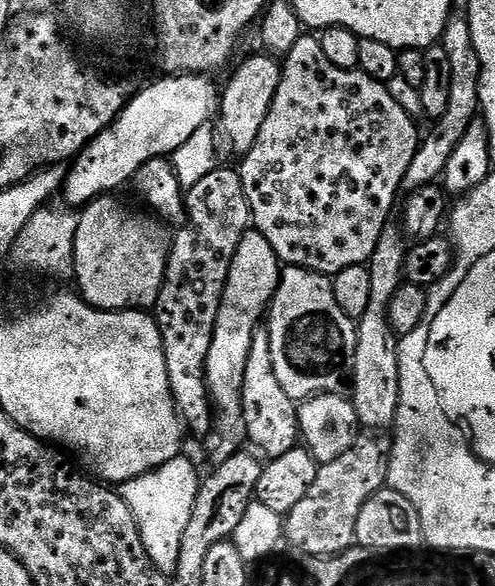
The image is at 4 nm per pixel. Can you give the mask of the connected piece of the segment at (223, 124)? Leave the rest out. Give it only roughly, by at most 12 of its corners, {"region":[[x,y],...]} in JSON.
{"region":[[248,56],[216,108],[223,156],[249,153],[260,137],[282,63]]}

